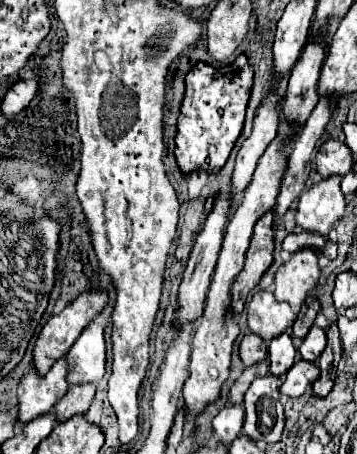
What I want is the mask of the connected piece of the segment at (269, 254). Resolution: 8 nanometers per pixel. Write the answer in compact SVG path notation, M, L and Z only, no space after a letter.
M267 212L257 224L251 238L251 246L247 250L245 266L237 274L233 286L231 286L231 306L233 314L241 314L249 290L253 290L263 272L273 262L273 212Z

